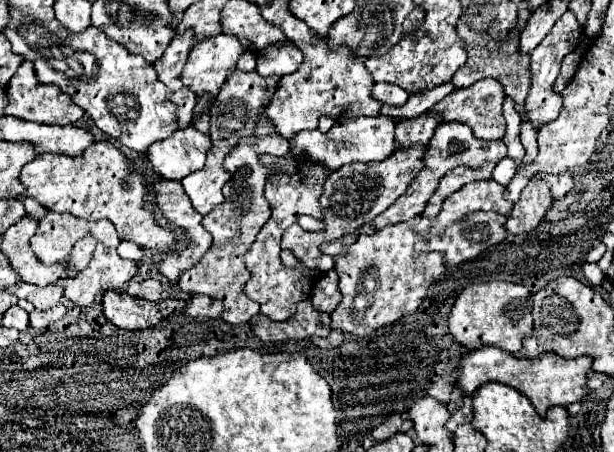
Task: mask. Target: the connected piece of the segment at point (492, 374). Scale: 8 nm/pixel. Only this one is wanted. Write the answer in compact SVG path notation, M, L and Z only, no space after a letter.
M478 347L472 349L468 355L462 357L460 361L460 377L456 379L456 385L460 387L460 391L464 395L472 395L478 387L482 387L488 381L496 381L496 383L504 383L520 393L524 393L530 403L534 405L536 413L540 417L546 417L546 411L554 405L570 405L576 403L584 397L584 389L586 389L586 373L590 371L590 357L578 357L578 359L564 359L558 357L556 353L542 353L536 359L526 359L526 357L514 357L498 347Z

